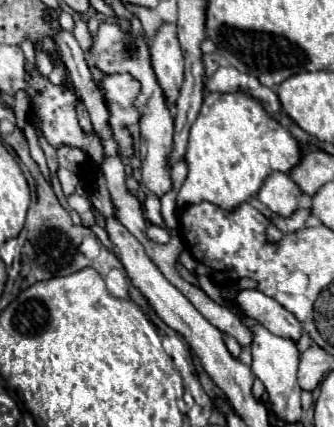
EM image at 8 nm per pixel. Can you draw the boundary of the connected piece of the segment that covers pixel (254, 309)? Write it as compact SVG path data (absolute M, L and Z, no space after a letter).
M257 289L237 293L237 303L251 319L265 325L277 337L299 341L303 335L301 323L295 319L295 315L281 307L273 297L267 297Z

